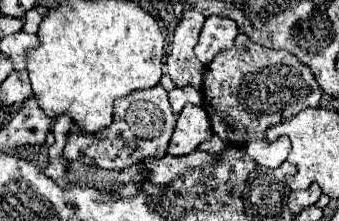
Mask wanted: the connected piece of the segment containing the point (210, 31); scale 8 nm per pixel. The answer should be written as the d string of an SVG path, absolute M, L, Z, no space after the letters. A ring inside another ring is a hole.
M208 17L204 27L202 27L198 45L194 47L198 61L206 67L216 57L218 51L234 45L236 35L238 35L238 25L234 25L232 19L228 19L228 17Z

